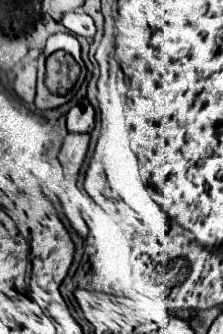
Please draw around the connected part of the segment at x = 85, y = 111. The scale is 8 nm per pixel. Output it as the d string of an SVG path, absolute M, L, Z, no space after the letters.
M82 100L68 112L68 132L92 132L94 128L94 108L88 100Z

